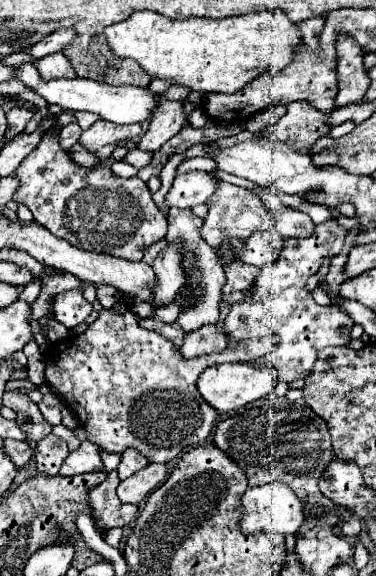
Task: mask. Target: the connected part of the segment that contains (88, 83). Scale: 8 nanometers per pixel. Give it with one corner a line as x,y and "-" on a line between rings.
26,62
20,66
16,76
34,92
38,92
48,104
58,104
64,110
82,110
82,112
94,112
102,120
108,120
112,124
142,124
144,120
150,118
152,110
158,104
158,98
154,92
142,86
110,86
110,84
100,84
94,80
84,80
84,78
72,78
72,80
52,80
44,82
40,74
36,74
36,68

